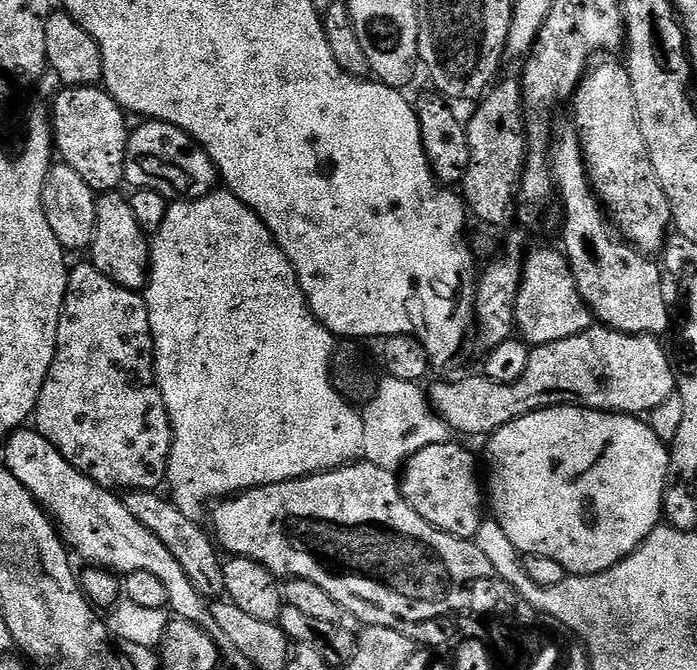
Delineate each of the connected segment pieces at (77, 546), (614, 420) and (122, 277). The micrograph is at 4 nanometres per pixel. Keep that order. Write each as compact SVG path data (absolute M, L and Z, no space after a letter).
M35 427L17 428L6 437L3 444L3 464L48 513L65 545L75 555L77 552L82 559L88 560L84 562L89 565L109 569L116 574L146 570L156 578L162 578L168 604L179 619L194 622L199 628L216 628L209 601L198 590L194 590L194 582L186 578L186 570L178 566L178 558L174 558L174 554L162 546L160 539L146 526L142 526L142 522L138 522L130 510L126 510L123 499L115 491L94 483L89 476L66 462L64 455Z
M575 406L542 408L539 412L531 412L502 426L487 437L486 444L488 444L486 500L490 505L490 516L498 522L498 526L502 526L502 530L506 530L506 538L510 538L517 553L550 558L558 562L558 566L562 566L565 573L570 576L596 576L599 572L610 570L618 562L625 560L661 523L669 445L660 440L650 424L640 416L626 416L619 412L593 412L590 408Z
M123 191L105 192L97 195L96 209L98 210L98 222L94 230L94 238L90 245L90 263L101 272L106 278L110 278L118 286L140 290L148 283L148 273L150 271L150 236L138 226L138 218L134 218L131 199L127 195L123 196Z

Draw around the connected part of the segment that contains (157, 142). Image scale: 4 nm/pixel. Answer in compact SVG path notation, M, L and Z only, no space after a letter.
M148 120L141 128L133 127L126 146L126 162L124 163L124 179L127 187L132 190L149 188L160 192L165 198L183 198L196 200L207 196L218 184L218 173L214 162L206 154L206 150L197 140L187 136L178 126L163 124L160 120Z

